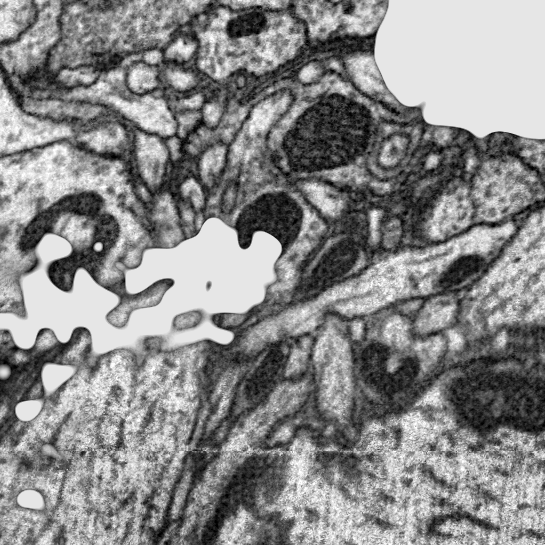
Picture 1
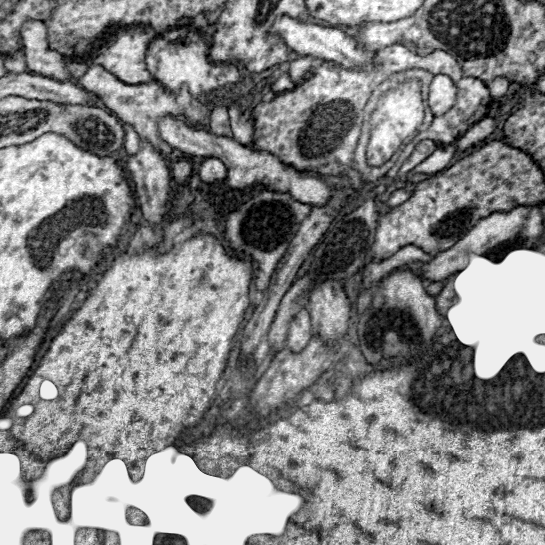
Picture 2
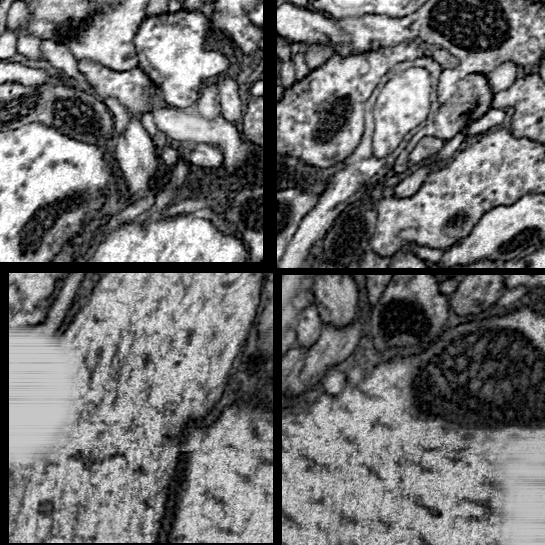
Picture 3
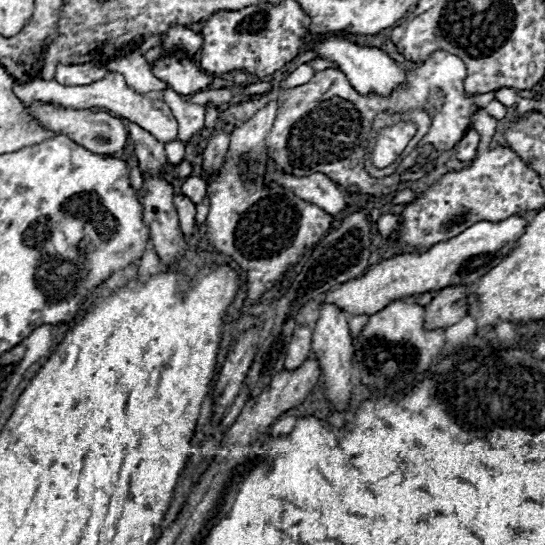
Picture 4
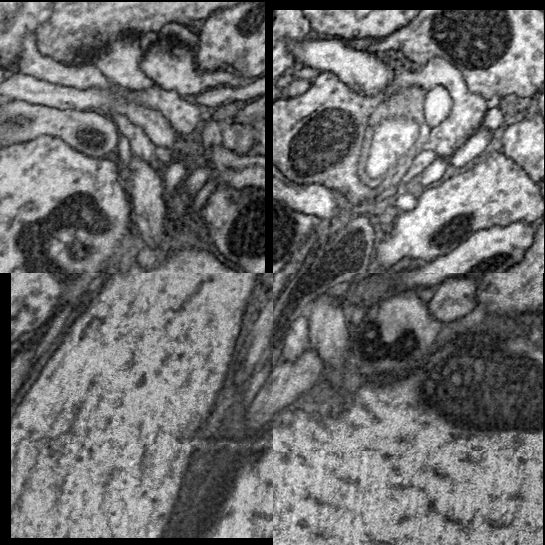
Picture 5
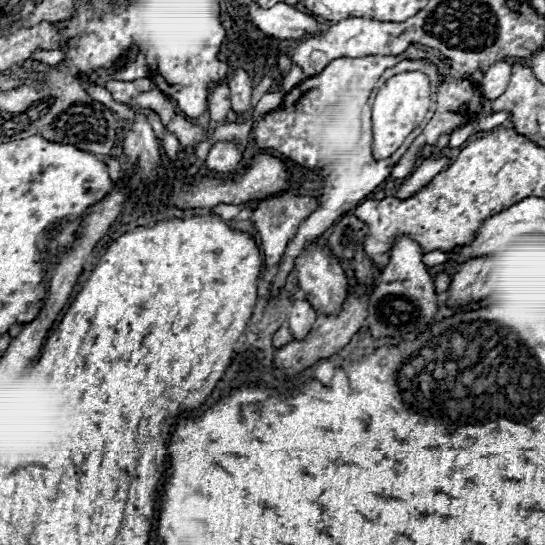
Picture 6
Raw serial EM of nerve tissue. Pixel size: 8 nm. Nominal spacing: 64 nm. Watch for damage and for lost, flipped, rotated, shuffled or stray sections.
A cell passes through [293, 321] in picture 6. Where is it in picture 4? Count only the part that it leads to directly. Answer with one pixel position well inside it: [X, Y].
[301, 345]

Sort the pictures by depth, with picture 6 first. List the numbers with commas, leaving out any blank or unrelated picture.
6, 3, 2, 5, 4, 1

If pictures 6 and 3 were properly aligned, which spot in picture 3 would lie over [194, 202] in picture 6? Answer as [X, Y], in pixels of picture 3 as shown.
[184, 191]

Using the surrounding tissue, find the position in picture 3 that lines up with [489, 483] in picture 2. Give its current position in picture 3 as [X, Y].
[498, 485]

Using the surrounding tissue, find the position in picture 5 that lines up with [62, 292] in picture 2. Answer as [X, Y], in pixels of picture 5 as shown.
[72, 285]

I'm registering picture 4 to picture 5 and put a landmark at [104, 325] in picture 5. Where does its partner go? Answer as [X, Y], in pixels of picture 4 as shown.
[94, 332]

